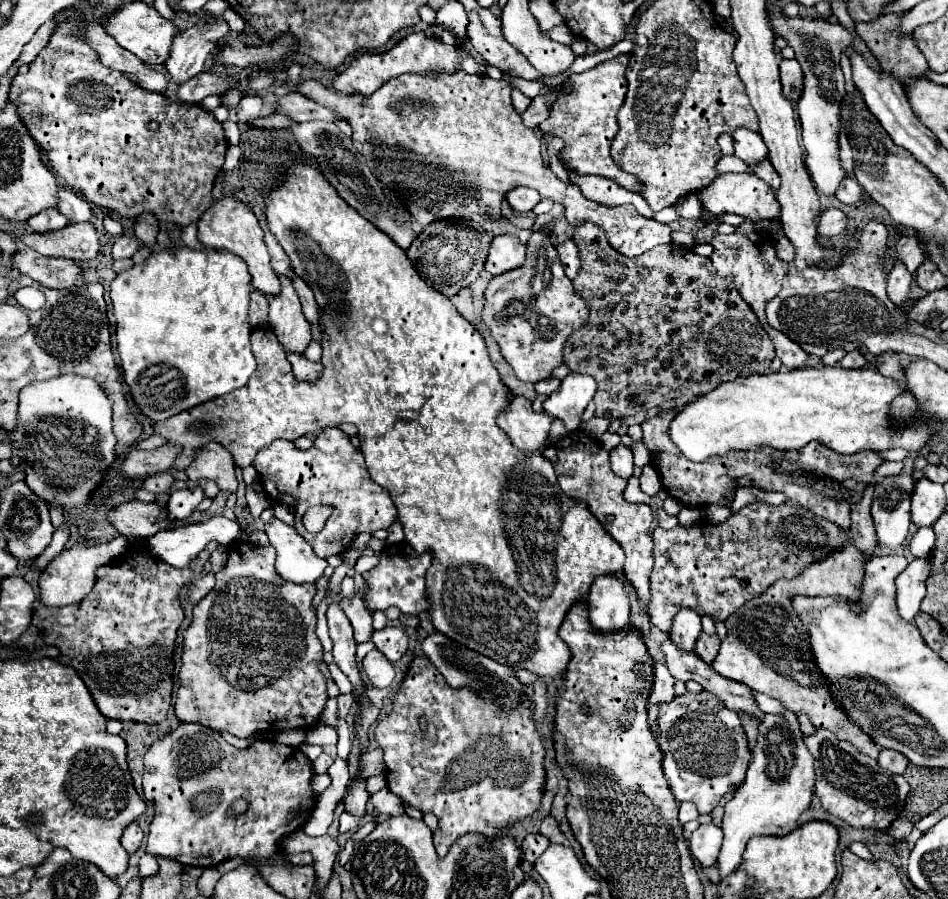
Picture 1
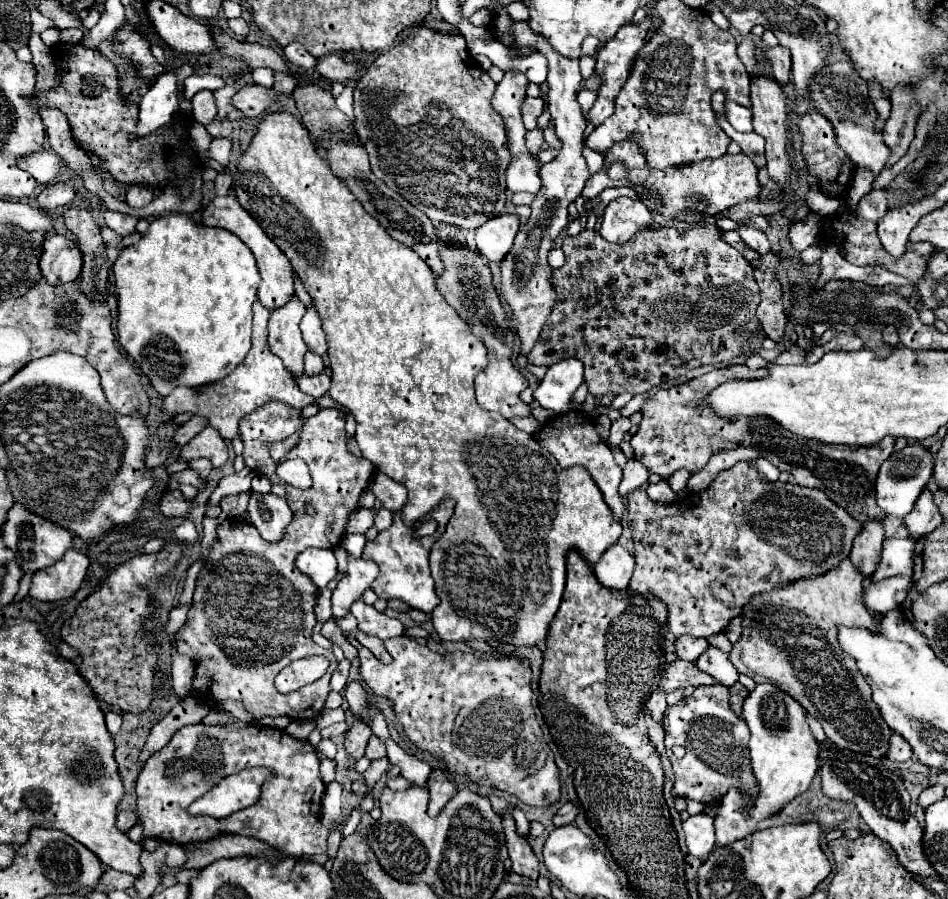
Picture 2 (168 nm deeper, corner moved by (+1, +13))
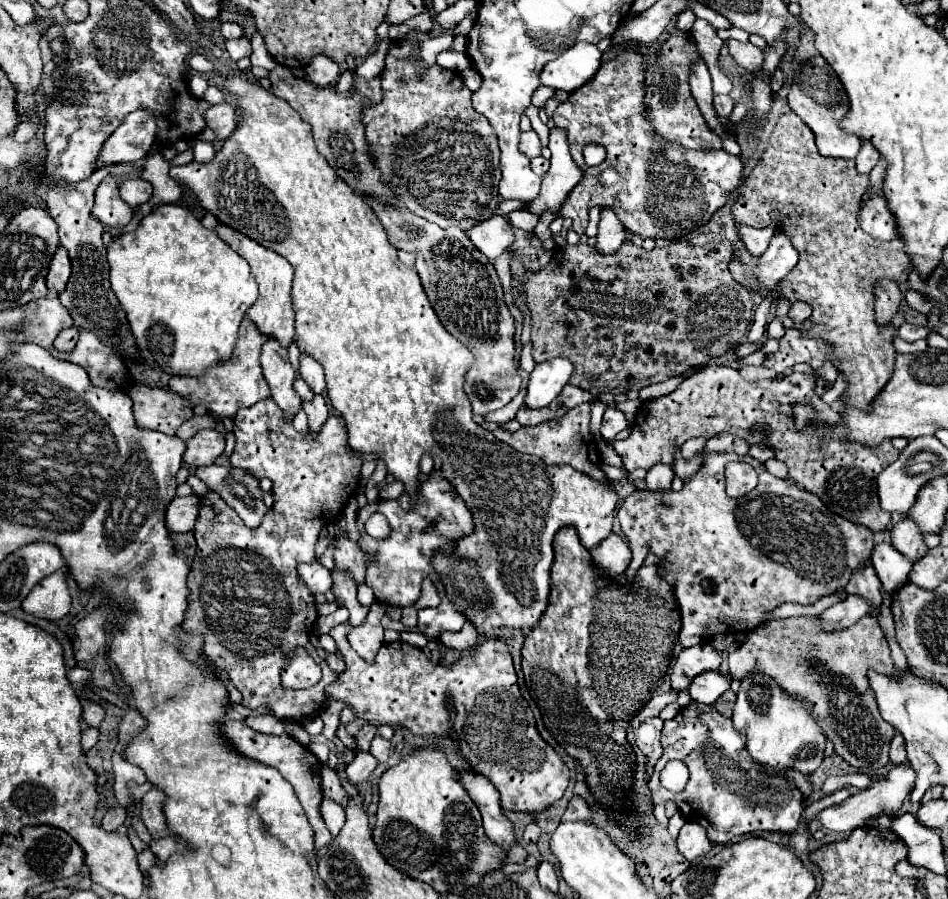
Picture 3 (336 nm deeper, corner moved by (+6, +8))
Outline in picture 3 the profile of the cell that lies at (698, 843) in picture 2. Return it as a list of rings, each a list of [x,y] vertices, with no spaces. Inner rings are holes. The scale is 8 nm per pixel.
[[[686,821],[678,835],[678,851],[688,859],[694,861],[700,855],[706,855],[712,849],[710,839],[706,837],[706,829],[694,821]]]

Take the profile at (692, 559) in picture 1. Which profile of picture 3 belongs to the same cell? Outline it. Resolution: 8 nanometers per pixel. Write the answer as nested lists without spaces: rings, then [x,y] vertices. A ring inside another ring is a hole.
[[[710,453],[700,473],[688,479],[680,491],[630,493],[618,509],[618,521],[632,551],[626,579],[636,577],[646,555],[660,557],[658,573],[664,581],[670,581],[682,615],[682,627],[678,633],[682,647],[692,647],[716,635],[752,631],[760,625],[764,613],[780,603],[796,601],[806,605],[824,595],[832,595],[848,583],[852,571],[870,559],[874,547],[870,529],[830,513],[818,495],[800,489],[790,479],[770,475],[764,463],[748,455],[738,457],[736,453]],[[728,461],[746,461],[758,471],[758,487],[746,497],[732,499],[726,495],[724,467]]]

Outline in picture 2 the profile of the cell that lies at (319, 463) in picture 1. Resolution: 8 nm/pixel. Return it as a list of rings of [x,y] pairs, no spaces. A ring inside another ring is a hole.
[[[265,402],[261,408],[253,410],[247,414],[239,426],[239,434],[243,438],[243,458],[246,466],[255,472],[265,472],[265,476],[271,478],[271,482],[281,482],[275,474],[277,462],[269,456],[267,442],[271,440],[285,440],[293,432],[299,432],[299,444],[285,456],[285,458],[303,458],[309,466],[313,486],[309,490],[299,490],[289,484],[285,484],[285,500],[293,512],[291,524],[285,528],[285,534],[279,542],[271,544],[261,540],[259,532],[251,528],[251,524],[245,522],[233,522],[233,520],[223,520],[217,526],[217,538],[209,546],[209,558],[207,564],[199,570],[197,576],[197,586],[193,594],[195,606],[191,606],[187,614],[185,626],[177,634],[177,650],[183,656],[189,656],[195,662],[195,678],[193,686],[195,692],[201,688],[207,694],[207,702],[223,702],[223,700],[239,700],[247,706],[247,710],[255,718],[263,716],[289,716],[293,720],[315,720],[321,710],[325,708],[325,698],[331,692],[329,688],[329,678],[333,670],[337,668],[337,658],[333,656],[331,650],[319,648],[313,642],[313,626],[315,626],[315,602],[317,602],[317,588],[297,572],[295,558],[299,552],[307,548],[335,548],[343,534],[345,534],[345,522],[351,512],[357,510],[357,500],[361,492],[367,488],[371,474],[375,472],[375,466],[365,460],[357,458],[347,450],[347,436],[345,436],[345,418],[347,414],[343,410],[319,410],[319,414],[311,418],[303,418],[299,410],[289,408],[287,404],[279,402]],[[307,506],[313,508],[313,514],[307,512]],[[307,656],[325,656],[329,660],[329,670],[323,678],[319,678],[315,684],[309,684],[297,692],[289,694],[279,694],[275,692],[273,680],[275,676],[293,660],[307,658]]]

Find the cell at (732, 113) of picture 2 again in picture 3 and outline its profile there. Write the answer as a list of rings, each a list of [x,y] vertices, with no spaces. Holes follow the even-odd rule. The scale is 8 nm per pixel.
[[[714,95],[714,109],[716,109],[716,113],[718,113],[720,117],[728,119],[730,113],[732,113],[732,109],[734,109],[732,97],[730,97],[730,95]]]

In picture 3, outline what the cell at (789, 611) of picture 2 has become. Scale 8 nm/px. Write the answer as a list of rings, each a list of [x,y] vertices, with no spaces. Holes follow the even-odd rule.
[[[790,617],[778,623],[772,621],[758,625],[754,631],[750,631],[748,639],[736,651],[728,653],[728,671],[732,679],[742,681],[744,677],[754,675],[756,671],[764,671],[794,699],[810,703],[812,717],[824,729],[826,739],[834,743],[836,753],[852,767],[860,767],[860,769],[886,767],[890,739],[894,735],[894,727],[880,717],[874,691],[868,685],[868,677],[866,677],[868,669],[876,669],[878,673],[884,675],[892,675],[896,671],[890,659],[890,647],[874,617],[862,617],[858,623],[854,623],[844,631],[824,631],[822,621],[818,617]],[[856,681],[862,685],[860,691],[856,689]]]

